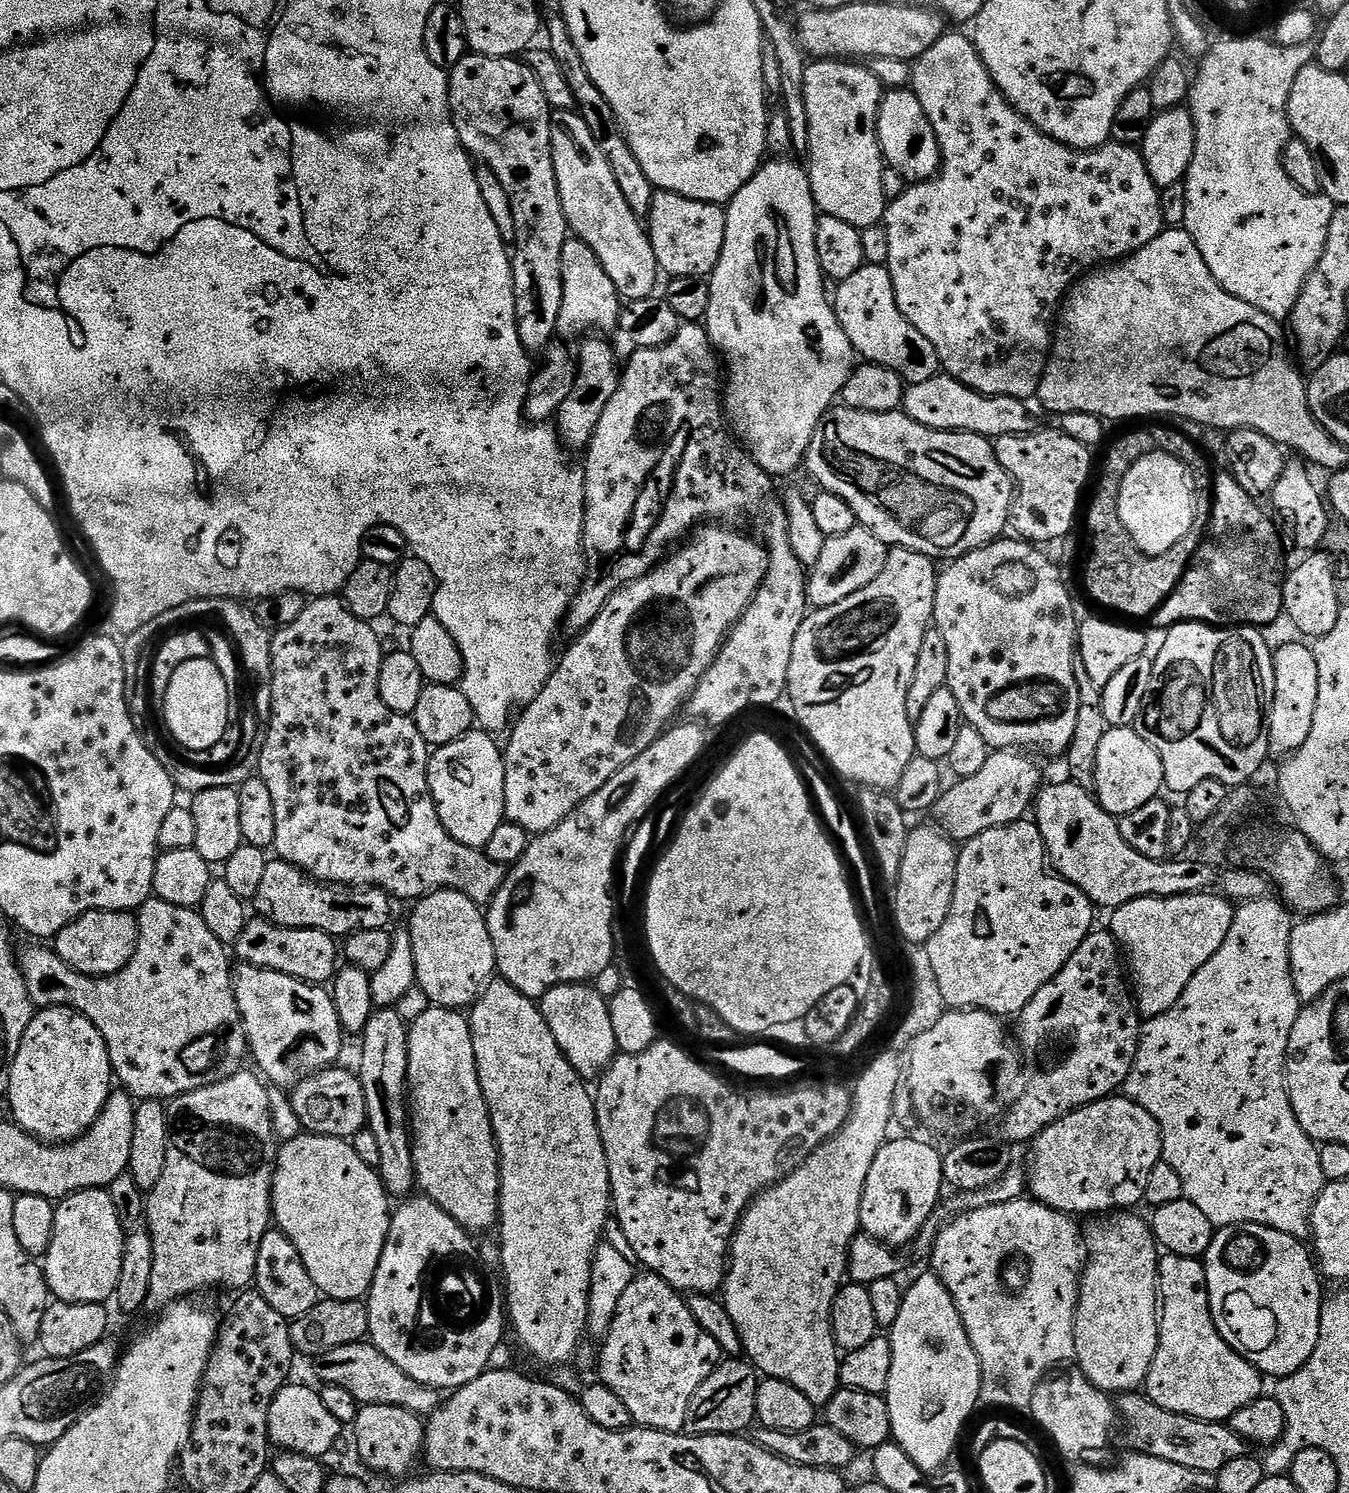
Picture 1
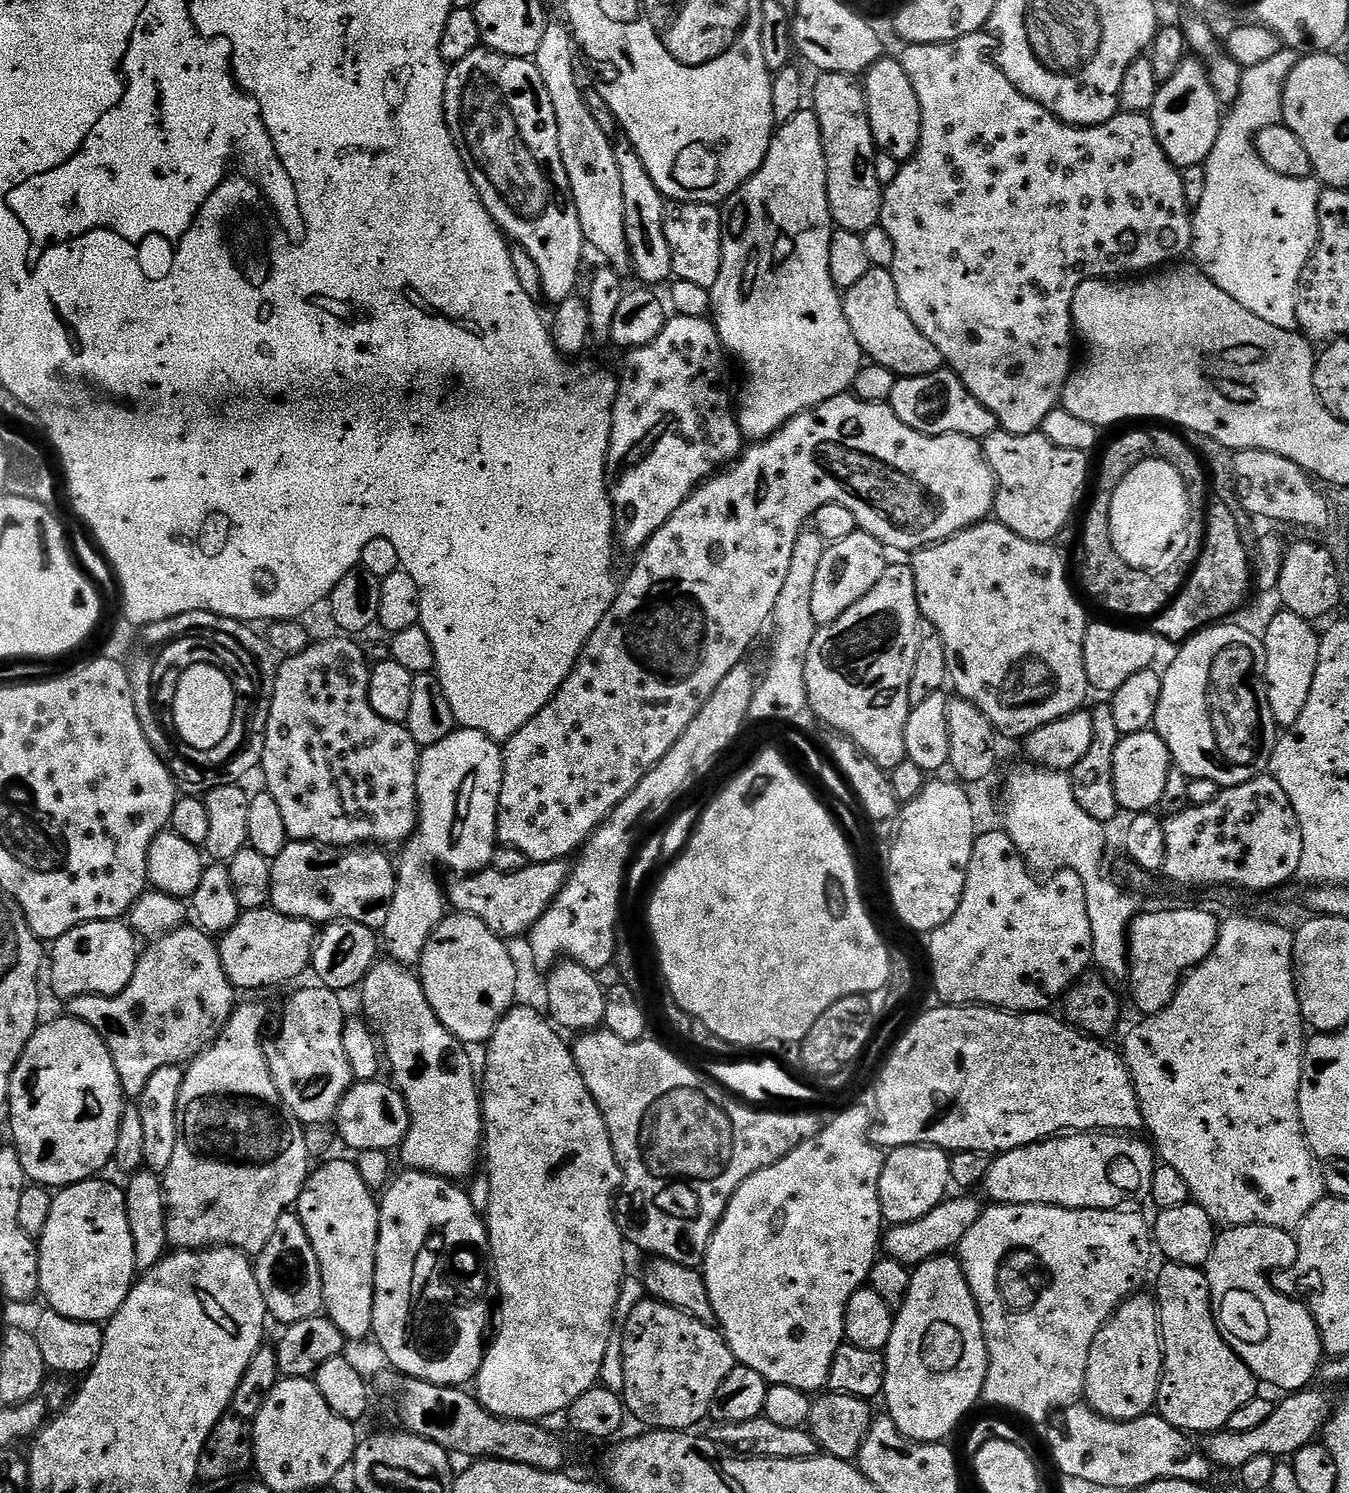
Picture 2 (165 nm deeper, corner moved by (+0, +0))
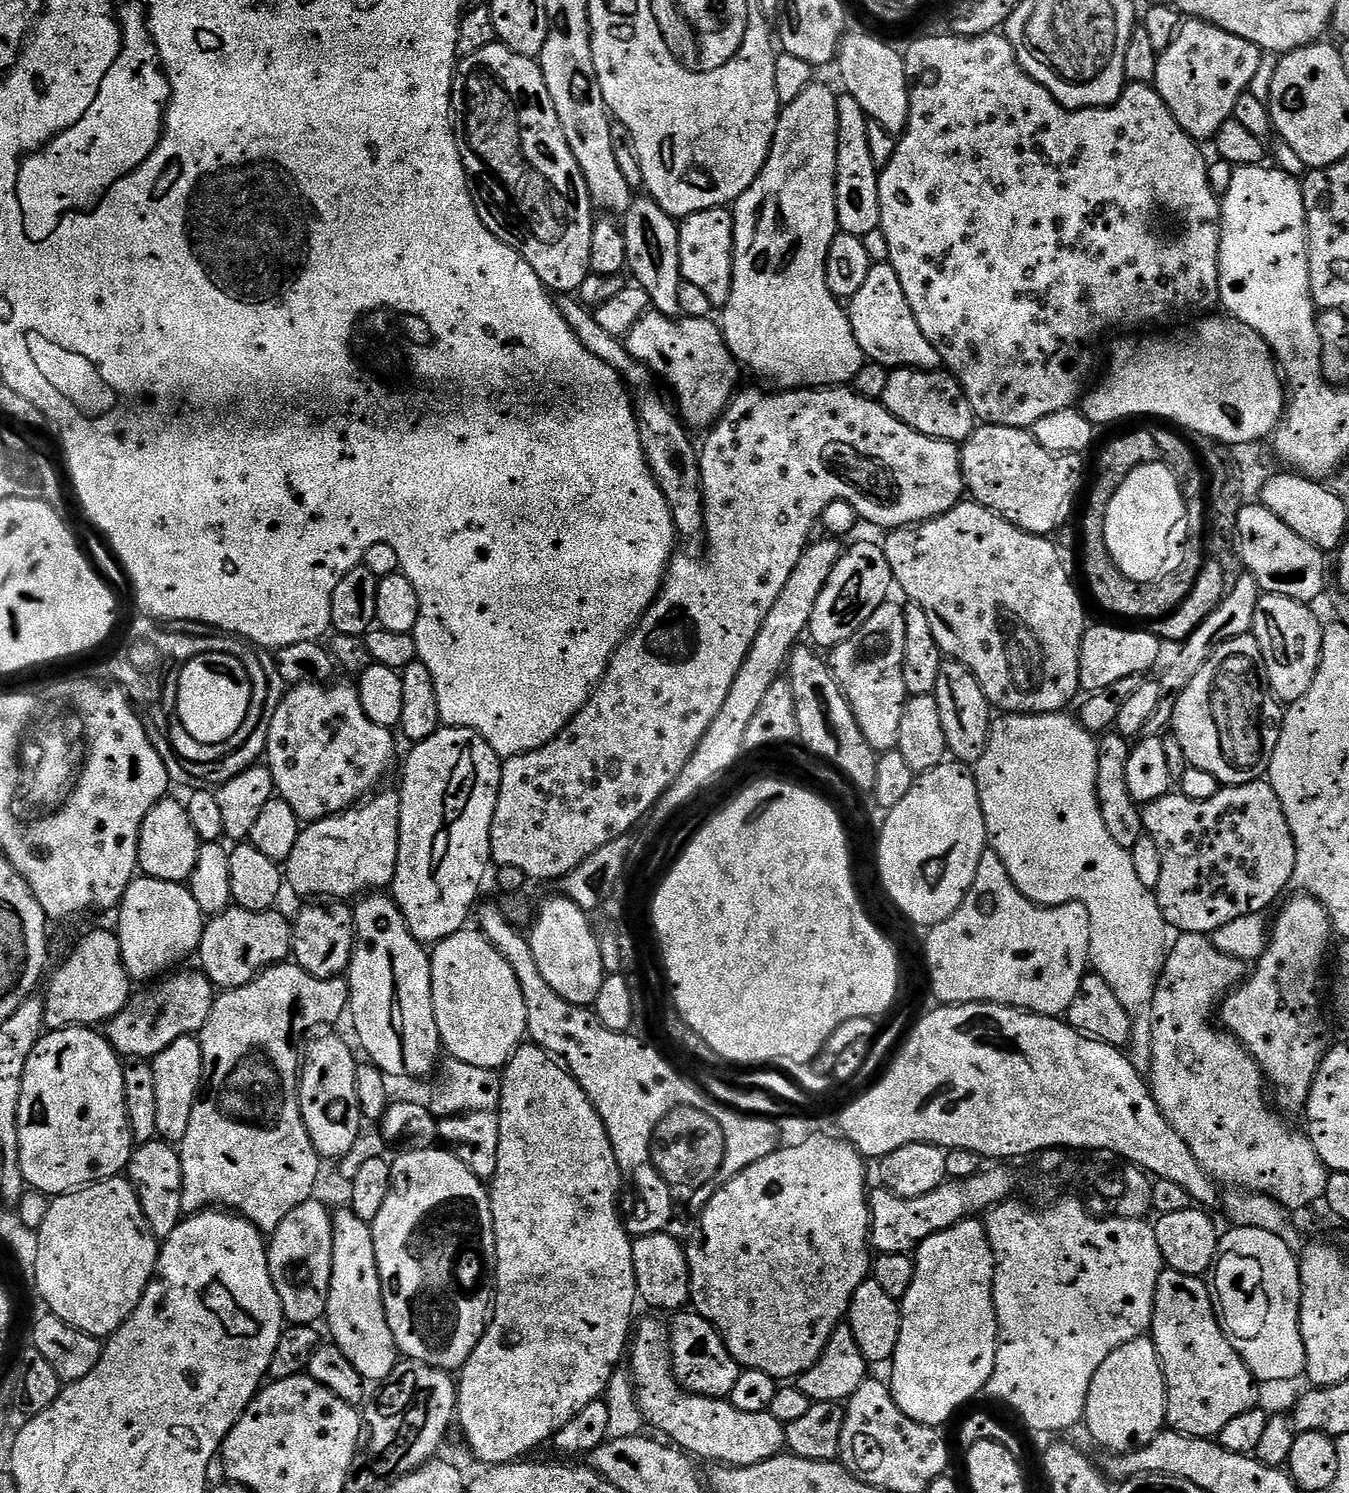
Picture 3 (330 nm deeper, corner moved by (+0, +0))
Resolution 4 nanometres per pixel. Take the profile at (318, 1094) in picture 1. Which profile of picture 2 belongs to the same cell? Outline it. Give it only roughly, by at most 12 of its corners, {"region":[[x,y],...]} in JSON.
{"region":[[382,1080],[357,1081],[334,1130],[359,1152],[399,1149],[409,1108]]}

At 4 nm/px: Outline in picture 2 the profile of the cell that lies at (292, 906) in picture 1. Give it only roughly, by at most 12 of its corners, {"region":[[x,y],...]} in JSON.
{"region":[[288,843],[271,907],[382,930],[398,868],[372,846]]}

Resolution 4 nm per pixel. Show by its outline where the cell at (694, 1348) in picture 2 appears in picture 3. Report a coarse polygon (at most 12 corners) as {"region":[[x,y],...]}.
{"region":[[699,1314],[670,1324],[672,1375],[693,1396],[731,1397],[742,1366]]}

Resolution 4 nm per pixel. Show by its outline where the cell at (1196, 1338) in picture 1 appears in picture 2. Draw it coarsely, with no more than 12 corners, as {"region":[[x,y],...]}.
{"region":[[1207,1271],[1156,1276],[1164,1371],[1155,1411],[1227,1429],[1256,1375],[1222,1338]]}

